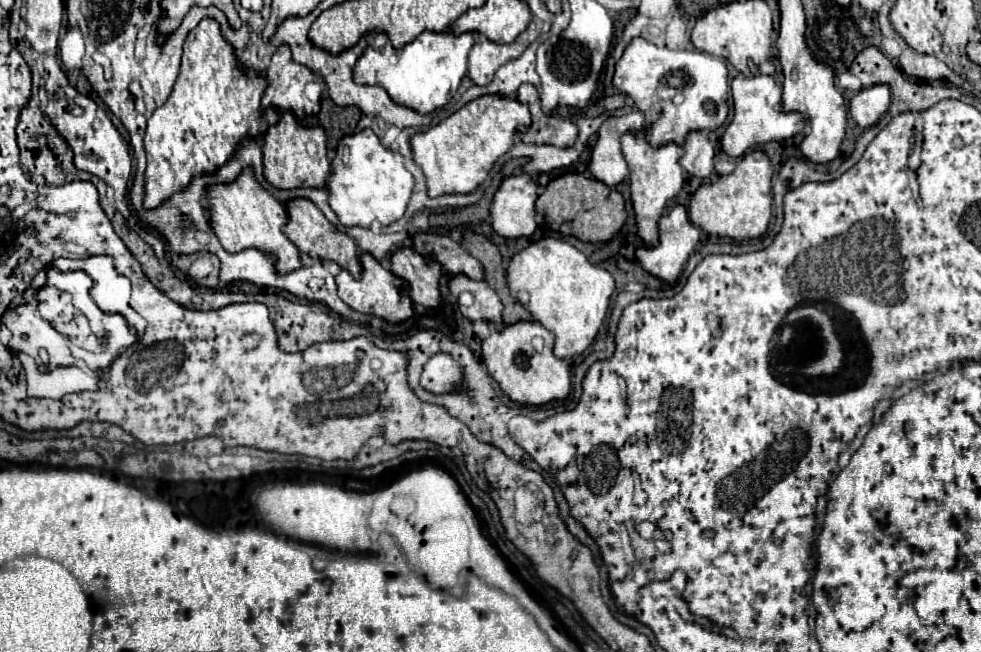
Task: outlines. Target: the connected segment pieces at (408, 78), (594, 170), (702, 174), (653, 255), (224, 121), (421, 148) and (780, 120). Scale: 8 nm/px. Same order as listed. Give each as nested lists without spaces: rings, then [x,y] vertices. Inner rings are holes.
[[[385,32],[371,36],[365,52],[355,64],[357,84],[379,84],[383,86],[393,102],[413,108],[421,114],[429,114],[435,108],[445,106],[457,92],[461,78],[467,72],[467,54],[475,44],[479,32],[421,32],[415,40],[403,48],[393,48]]]
[[[629,112],[625,116],[609,116],[599,128],[599,140],[593,148],[589,172],[593,178],[607,186],[617,186],[629,174],[627,162],[621,152],[621,136],[625,132],[641,130],[645,126],[643,112]]]
[[[689,132],[683,144],[685,154],[679,158],[679,164],[697,178],[709,178],[713,172],[713,146],[701,132]]]
[[[679,204],[667,216],[659,218],[659,244],[657,246],[641,246],[641,248],[637,248],[635,254],[637,254],[637,260],[641,262],[641,266],[649,274],[671,284],[679,278],[683,264],[687,262],[689,254],[695,250],[695,246],[699,243],[699,236],[701,236],[699,228],[689,220],[685,206]]]
[[[203,18],[195,30],[189,32],[185,46],[183,46],[183,60],[181,72],[173,86],[169,100],[153,112],[147,122],[144,135],[144,148],[147,157],[145,171],[145,208],[155,208],[165,202],[169,196],[185,188],[195,176],[205,172],[215,172],[223,166],[235,152],[235,146],[251,134],[249,118],[253,112],[261,108],[261,96],[265,92],[267,78],[257,72],[247,72],[239,66],[235,48],[223,40],[219,30],[219,22],[211,18]]]
[[[485,94],[467,102],[427,132],[415,134],[411,138],[413,160],[423,168],[429,196],[473,192],[487,178],[495,160],[513,146],[513,136],[521,124],[529,122],[531,125],[527,105],[501,94]]]
[[[763,74],[751,76],[751,78],[737,76],[731,82],[731,94],[733,94],[735,114],[733,114],[733,119],[727,125],[725,134],[721,138],[721,146],[733,158],[745,154],[749,148],[753,148],[757,144],[792,138],[803,130],[803,126],[807,122],[803,114],[783,110],[783,106],[781,106],[781,86],[777,86],[773,76],[763,76]]]

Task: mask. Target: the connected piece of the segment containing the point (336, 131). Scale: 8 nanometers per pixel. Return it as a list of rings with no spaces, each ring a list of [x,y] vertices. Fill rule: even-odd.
[[[325,98],[321,102],[321,112],[317,114],[321,126],[327,132],[329,138],[329,148],[335,148],[337,142],[345,136],[345,134],[353,134],[355,126],[361,118],[361,110],[355,106],[337,106],[333,100]]]

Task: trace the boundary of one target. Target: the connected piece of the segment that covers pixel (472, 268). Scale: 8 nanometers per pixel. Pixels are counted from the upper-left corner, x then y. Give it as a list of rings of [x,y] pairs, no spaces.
[[[417,232],[413,236],[413,248],[415,252],[429,256],[431,260],[437,260],[451,274],[465,274],[473,280],[483,280],[481,262],[449,236]]]

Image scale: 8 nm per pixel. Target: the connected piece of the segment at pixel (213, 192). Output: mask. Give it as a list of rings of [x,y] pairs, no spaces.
[[[245,168],[231,184],[213,184],[211,188],[207,188],[207,200],[209,200],[209,216],[211,216],[211,230],[213,234],[219,238],[221,246],[227,250],[227,252],[241,252],[245,248],[257,248],[257,250],[263,250],[263,252],[271,252],[277,256],[277,270],[281,274],[285,272],[291,272],[291,270],[297,270],[301,268],[301,258],[299,258],[299,250],[297,246],[281,232],[281,226],[287,224],[287,212],[285,212],[285,206],[275,200],[255,178],[253,170],[251,168]]]

